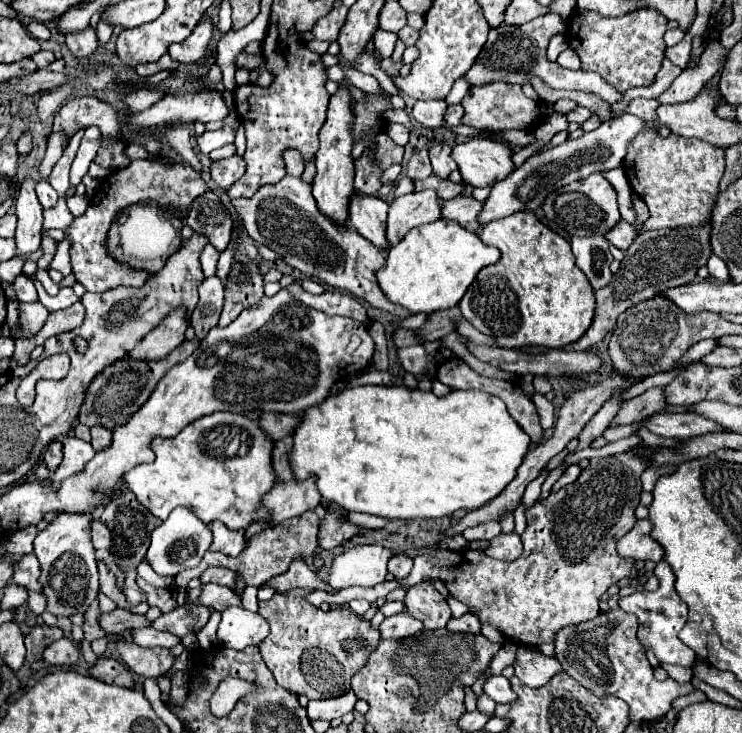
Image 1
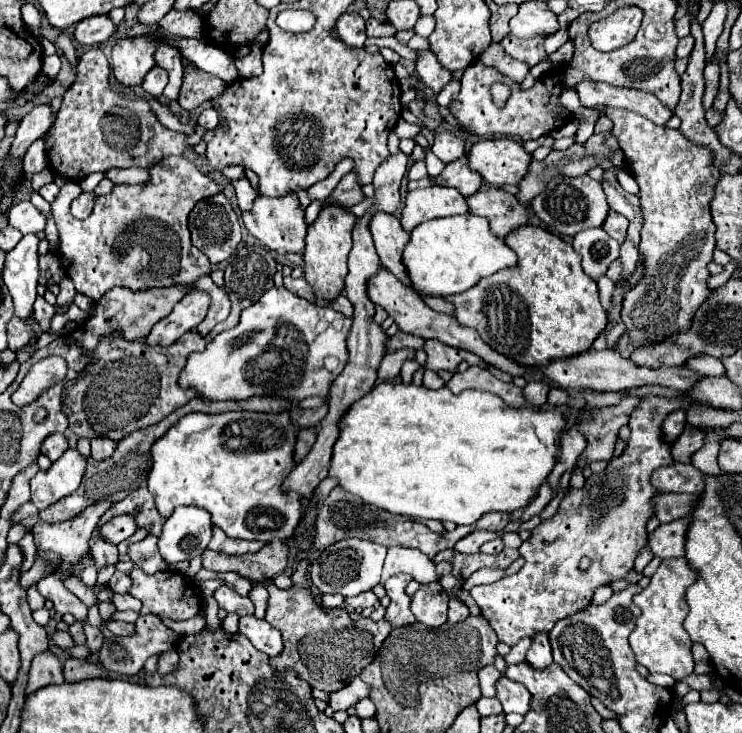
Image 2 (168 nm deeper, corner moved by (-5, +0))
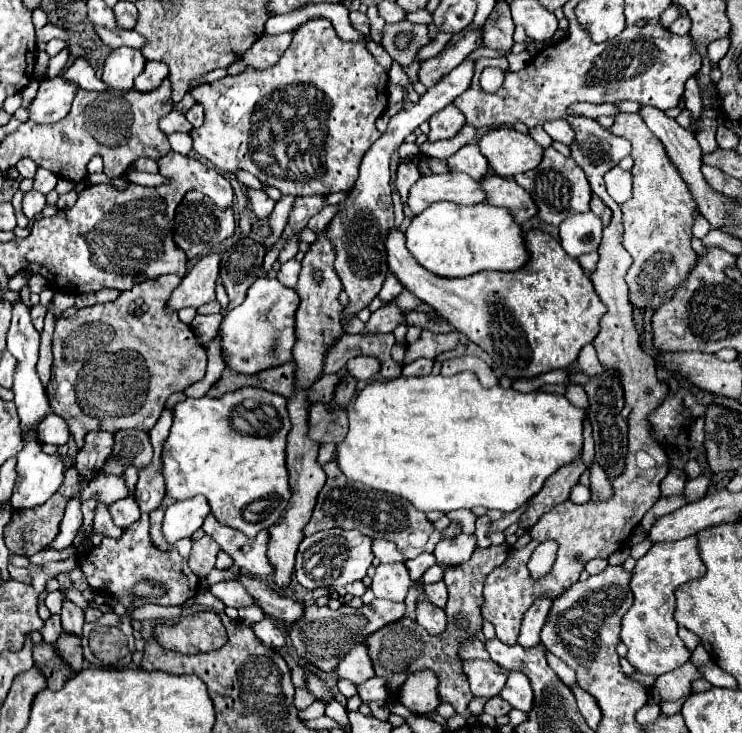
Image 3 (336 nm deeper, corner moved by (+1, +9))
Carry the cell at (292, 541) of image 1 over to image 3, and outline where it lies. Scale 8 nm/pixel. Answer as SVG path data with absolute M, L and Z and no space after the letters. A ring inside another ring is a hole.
M204 535L202 539L194 539L194 541L192 541L190 559L188 559L190 569L192 569L200 579L206 577L206 575L214 569L216 553L218 553L218 551L220 551L220 547L218 547L208 535Z

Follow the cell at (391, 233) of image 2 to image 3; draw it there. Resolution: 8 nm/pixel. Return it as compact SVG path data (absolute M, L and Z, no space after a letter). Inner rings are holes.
M392 229L386 241L388 251L388 267L400 279L400 283L412 291L418 299L428 303L440 317L444 317L456 331L464 333L472 343L480 345L494 363L502 369L502 373L510 379L518 377L536 377L538 373L548 373L554 369L566 369L576 359L580 349L594 341L600 331L600 319L606 313L604 303L598 299L590 277L584 273L580 263L574 257L564 253L562 245L542 231L528 231L526 245L530 251L528 263L510 273L502 271L482 271L460 279L446 279L428 273L420 263L412 257L406 247L406 237L398 229Z

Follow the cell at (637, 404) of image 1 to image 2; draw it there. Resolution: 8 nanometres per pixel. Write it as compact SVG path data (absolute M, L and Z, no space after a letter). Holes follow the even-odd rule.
M628 396L620 404L600 408L592 414L590 420L584 420L580 424L580 430L588 438L588 446L578 458L576 466L584 468L586 464L594 460L610 460L614 452L614 438L618 436L618 430L628 424L632 410L636 410L640 402L642 398Z

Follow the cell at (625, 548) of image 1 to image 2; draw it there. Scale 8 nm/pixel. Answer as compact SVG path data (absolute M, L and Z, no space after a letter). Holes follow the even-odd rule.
M680 518L668 524L660 524L648 538L648 548L654 556L668 560L684 556L684 538L686 538L688 520Z

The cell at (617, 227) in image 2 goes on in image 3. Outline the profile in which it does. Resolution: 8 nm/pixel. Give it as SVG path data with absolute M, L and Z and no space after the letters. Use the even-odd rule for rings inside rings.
M592 195L592 199L590 199L590 211L594 213L594 215L598 215L600 219L602 219L602 223L604 225L608 225L610 223L610 217L612 217L612 213L610 213L610 209L596 197L596 195Z

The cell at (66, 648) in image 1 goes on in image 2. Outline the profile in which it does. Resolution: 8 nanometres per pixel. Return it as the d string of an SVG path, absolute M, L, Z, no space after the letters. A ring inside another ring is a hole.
M46 650L38 656L34 656L32 660L32 668L28 674L28 688L26 694L32 694L38 688L44 688L48 684L62 684L64 676L62 676L62 662L60 658Z

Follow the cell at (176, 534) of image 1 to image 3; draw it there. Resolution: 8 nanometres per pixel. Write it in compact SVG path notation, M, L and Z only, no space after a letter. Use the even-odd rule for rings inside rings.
M196 495L192 499L184 499L168 505L162 523L166 541L174 543L178 539L192 537L192 533L202 527L208 513L210 513L210 505L204 495Z

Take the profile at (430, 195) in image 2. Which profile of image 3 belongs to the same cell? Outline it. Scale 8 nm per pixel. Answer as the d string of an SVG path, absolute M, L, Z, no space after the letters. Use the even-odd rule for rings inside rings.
M466 173L422 175L410 189L408 207L414 215L422 213L436 201L454 201L460 205L476 205L486 201L480 181L472 181Z

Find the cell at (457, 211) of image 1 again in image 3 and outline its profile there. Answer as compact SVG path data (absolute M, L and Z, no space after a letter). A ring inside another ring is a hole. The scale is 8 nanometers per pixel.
M488 175L480 183L482 183L484 191L488 193L488 203L510 209L518 223L526 223L528 219L532 219L538 213L530 193L526 189L522 189L516 181L504 179L500 175Z

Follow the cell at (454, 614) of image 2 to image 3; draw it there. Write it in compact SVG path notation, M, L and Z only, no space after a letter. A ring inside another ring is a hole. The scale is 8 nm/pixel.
M442 581L432 583L432 585L426 585L424 587L424 595L436 607L444 607L446 605L446 599L448 599L448 591L446 591L446 585Z

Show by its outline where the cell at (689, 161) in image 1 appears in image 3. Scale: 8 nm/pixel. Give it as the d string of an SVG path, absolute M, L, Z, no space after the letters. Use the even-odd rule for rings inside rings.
M620 113L610 127L612 133L626 137L632 143L632 179L634 197L622 205L624 213L624 249L632 255L632 265L626 275L630 303L642 309L658 309L664 299L682 285L688 271L696 263L696 251L690 247L692 215L698 211L686 183L668 161L662 143L640 121L638 113Z

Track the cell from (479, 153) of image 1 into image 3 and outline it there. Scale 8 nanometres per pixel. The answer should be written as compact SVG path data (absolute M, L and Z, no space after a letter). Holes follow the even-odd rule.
M512 127L488 131L480 139L480 151L488 159L494 173L500 177L514 177L534 169L544 155L544 149L526 133Z

